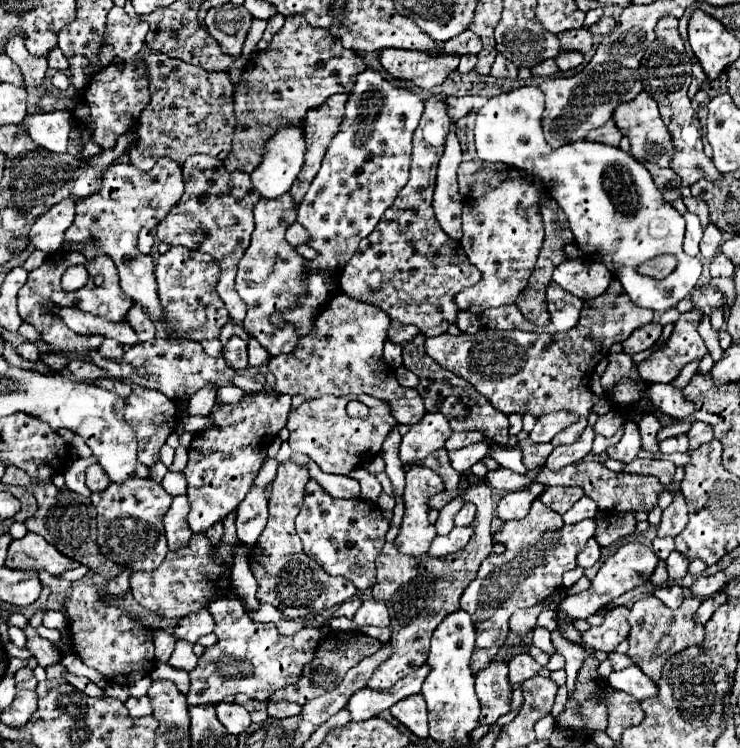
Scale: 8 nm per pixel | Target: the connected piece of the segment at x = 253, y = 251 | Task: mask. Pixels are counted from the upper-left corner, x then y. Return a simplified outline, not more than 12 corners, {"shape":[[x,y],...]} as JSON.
{"shape":[[290,194],[260,198],[236,290],[244,330],[272,356],[298,338],[270,314],[302,294],[302,262],[284,240]]}

